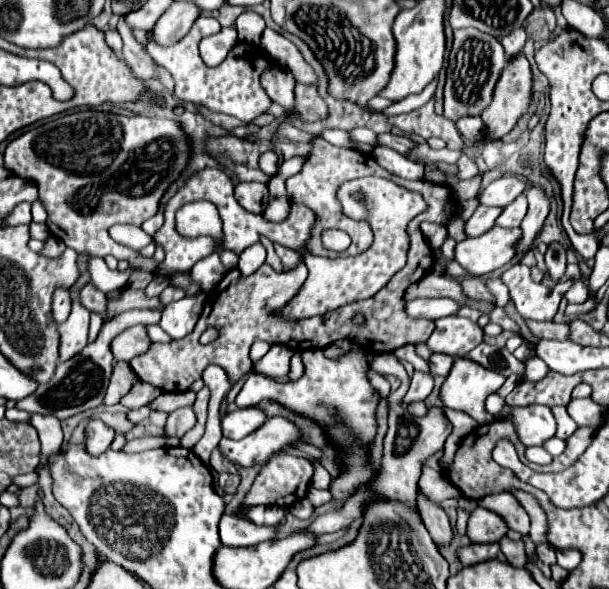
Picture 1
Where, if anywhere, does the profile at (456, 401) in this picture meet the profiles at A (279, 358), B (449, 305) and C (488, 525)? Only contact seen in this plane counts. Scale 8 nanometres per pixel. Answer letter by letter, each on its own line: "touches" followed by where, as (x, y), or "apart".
A: apart
B: apart
C: apart

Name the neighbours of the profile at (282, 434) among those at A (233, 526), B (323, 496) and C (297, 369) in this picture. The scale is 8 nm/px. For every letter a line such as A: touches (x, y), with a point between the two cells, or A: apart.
A: apart
B: apart
C: apart

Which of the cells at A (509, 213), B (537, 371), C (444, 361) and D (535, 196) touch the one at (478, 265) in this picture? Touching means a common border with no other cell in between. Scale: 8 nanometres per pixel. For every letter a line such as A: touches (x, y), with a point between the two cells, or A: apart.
A: touches (506, 227)
B: apart
C: apart
D: touches (519, 242)

